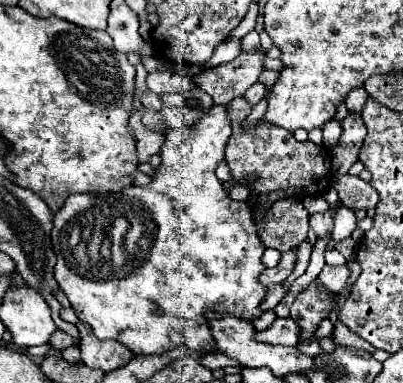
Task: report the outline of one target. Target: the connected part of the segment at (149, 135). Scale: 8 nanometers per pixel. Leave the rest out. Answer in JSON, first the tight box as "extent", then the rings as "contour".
{"extent":[130,108,164,164],"contour":[[[140,108],[140,110],[130,118],[130,126],[132,126],[132,130],[134,130],[136,138],[138,138],[138,144],[136,144],[136,146],[138,146],[138,162],[140,162],[140,164],[148,162],[150,156],[160,154],[160,148],[162,148],[162,144],[164,144],[164,134],[148,132],[148,130],[142,126],[142,122],[140,122],[142,110],[144,110],[144,108]]]}

